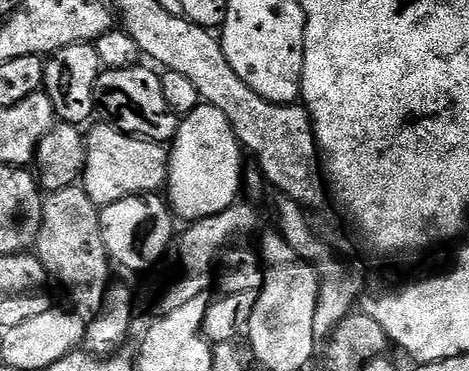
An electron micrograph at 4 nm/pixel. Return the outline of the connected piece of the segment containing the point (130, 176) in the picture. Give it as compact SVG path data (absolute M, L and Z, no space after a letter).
M111 123L103 124L93 124L93 129L86 133L88 162L84 165L82 187L92 202L103 207L130 195L163 190L168 179L169 150L159 141L132 137Z

